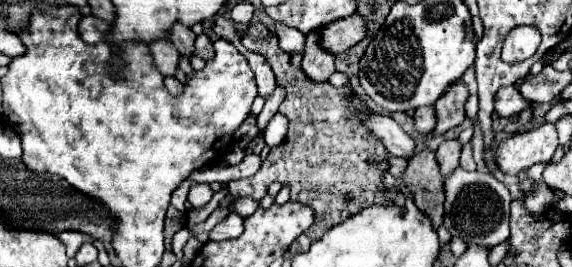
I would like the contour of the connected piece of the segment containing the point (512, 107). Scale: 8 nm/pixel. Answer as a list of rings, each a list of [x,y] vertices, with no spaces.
[[[507,86],[507,88],[501,88],[495,96],[495,112],[503,118],[509,118],[509,116],[515,116],[519,114],[521,110],[525,108],[535,108],[535,102],[529,102],[521,96],[521,92],[515,88],[515,86]]]

